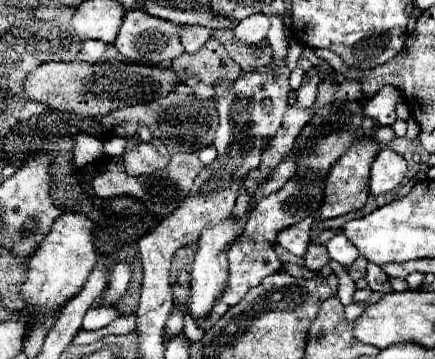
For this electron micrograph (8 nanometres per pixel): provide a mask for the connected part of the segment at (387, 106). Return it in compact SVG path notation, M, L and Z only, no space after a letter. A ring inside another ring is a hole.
M384 86L374 98L362 102L362 116L376 120L378 124L394 124L398 120L396 106L404 102L402 90L394 86Z

